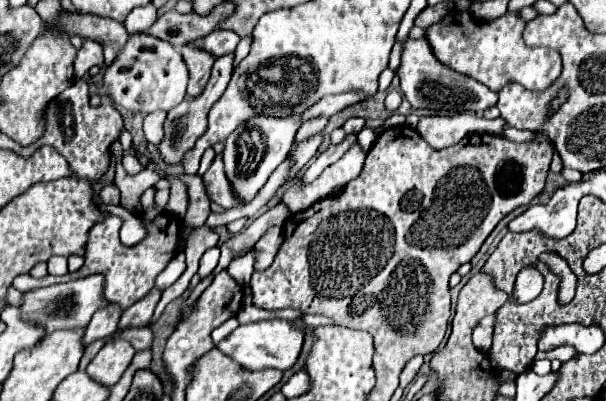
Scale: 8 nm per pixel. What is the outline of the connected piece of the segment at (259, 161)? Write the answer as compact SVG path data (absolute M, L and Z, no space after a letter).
M254 116L242 126L238 126L228 138L224 148L224 170L232 184L232 190L240 202L240 206L248 204L258 190L266 184L270 174L278 168L278 164L290 154L296 130L300 128L298 118L272 118L272 116Z

